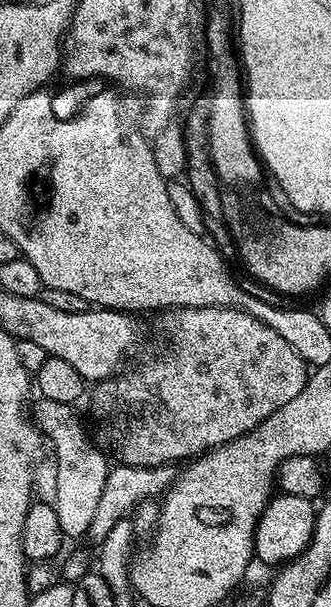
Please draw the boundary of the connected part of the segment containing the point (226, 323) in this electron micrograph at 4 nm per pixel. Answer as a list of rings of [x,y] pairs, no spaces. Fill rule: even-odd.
[[[220,306],[176,308],[162,311],[158,318],[159,330],[167,337],[167,347],[156,358],[147,358],[144,362],[137,363],[136,366],[128,365],[126,368],[120,369],[114,376],[94,383],[92,389],[95,391],[91,394],[91,414],[95,417],[96,424],[99,425],[99,434],[103,437],[102,445],[105,447],[106,453],[116,463],[124,466],[169,466],[194,460],[199,455],[214,450],[216,446],[223,446],[234,438],[242,438],[247,431],[254,430],[266,418],[273,416],[273,412],[277,412],[277,408],[289,404],[289,400],[293,400],[293,396],[297,396],[297,392],[301,392],[301,388],[305,388],[309,377],[307,363],[301,360],[301,356],[297,356],[297,352],[293,352],[291,345],[282,336],[277,336],[277,332],[273,332],[273,328],[269,328],[269,324],[261,324],[261,320],[249,316],[249,312]]]

